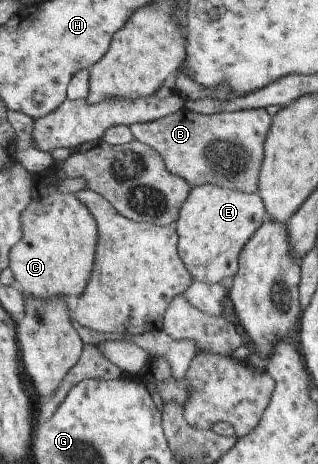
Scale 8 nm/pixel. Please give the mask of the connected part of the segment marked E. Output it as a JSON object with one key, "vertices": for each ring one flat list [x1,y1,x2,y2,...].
{"vertices":[[210,183,191,187,178,211,174,230,178,234,178,255,192,281,214,284,233,277,239,252,265,220,264,205,256,193,243,193]]}

